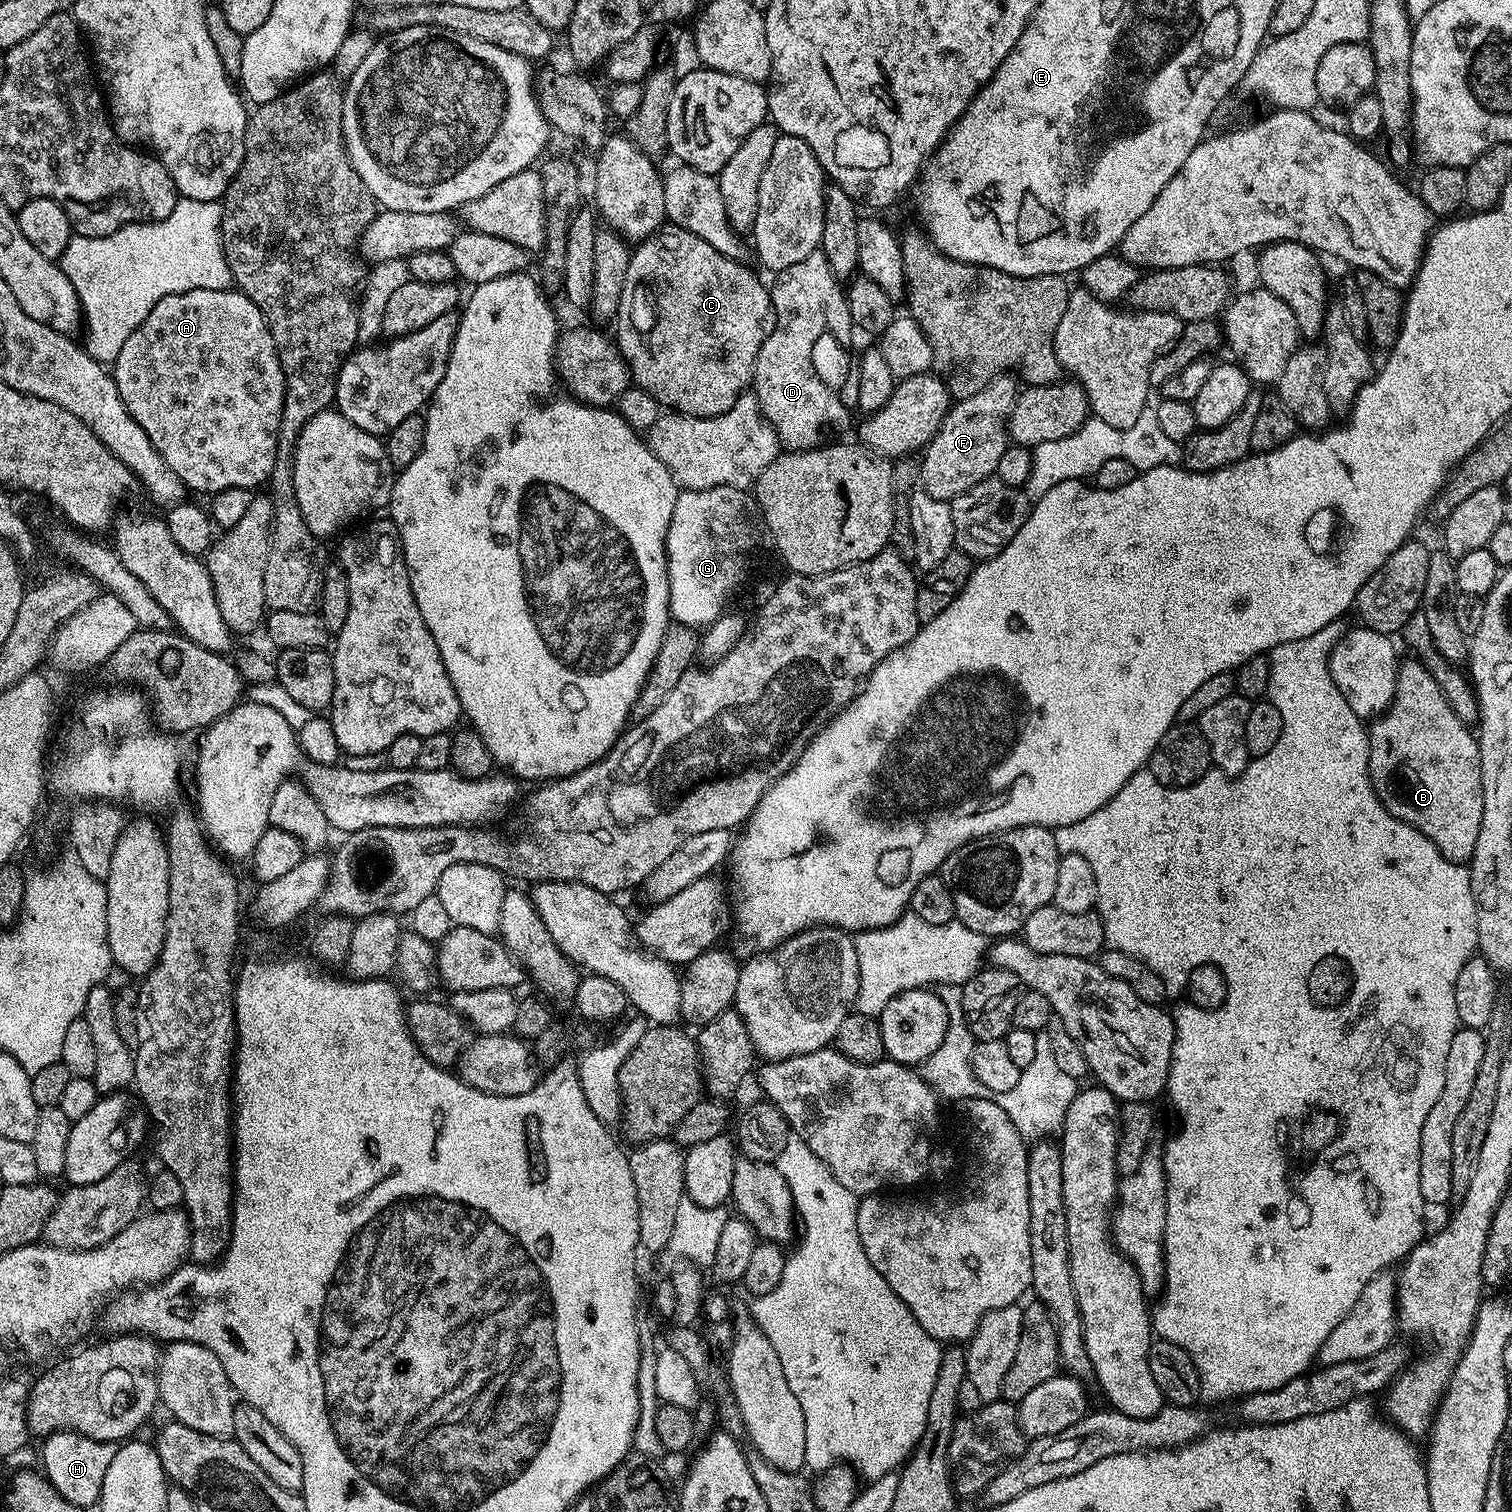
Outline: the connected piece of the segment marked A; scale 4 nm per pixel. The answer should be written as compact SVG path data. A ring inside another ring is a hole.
M219 288L218 290L190 290L182 294L170 294L162 298L146 314L146 322L126 338L122 350L118 350L118 358L110 368L112 377L116 380L118 394L122 394L122 402L126 402L126 410L146 430L146 438L162 454L166 466L178 474L178 478L184 483L185 489L196 492L205 492L211 494L214 492L225 492L231 488L246 488L256 490L256 488L267 481L268 476L274 470L276 461L276 447L278 446L278 426L282 422L282 402L284 401L284 375L280 359L274 346L274 338L270 338L270 330L264 321L264 315L250 302L246 293L239 290L229 290Z

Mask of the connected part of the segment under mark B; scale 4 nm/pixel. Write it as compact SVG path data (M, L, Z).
M1408 658L1408 661L1401 663L1398 668L1396 677L1396 693L1392 699L1391 706L1378 717L1371 721L1368 728L1368 745L1370 746L1370 778L1374 790L1378 794L1378 798L1382 802L1382 806L1386 806L1386 810L1390 810L1390 814L1394 814L1394 818L1398 818L1402 822L1406 822L1410 826L1414 826L1414 830L1418 830L1422 834L1426 834L1426 838L1430 838L1430 842L1434 842L1434 846L1438 846L1438 850L1448 860L1454 861L1456 864L1464 864L1471 861L1474 854L1474 846L1478 842L1478 829L1482 827L1482 770L1480 769L1480 741L1474 735L1473 729L1469 725L1464 724L1457 714L1455 714L1451 705L1448 704L1447 698L1443 694L1443 690L1428 672L1427 666L1420 663L1415 658Z

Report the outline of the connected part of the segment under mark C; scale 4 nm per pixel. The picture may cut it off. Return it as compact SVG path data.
M671 222L657 228L645 240L639 241L632 248L630 266L626 266L626 282L622 282L622 298L618 302L618 310L614 317L614 325L616 324L614 339L616 345L620 347L622 358L628 363L628 375L631 383L635 387L646 390L646 394L653 396L661 409L680 412L683 416L697 416L698 418L710 418L718 414L726 414L726 410L730 410L730 406L734 406L734 402L738 402L738 398L744 395L746 389L751 385L752 371L756 365L758 350L766 335L764 319L767 316L769 319L772 298L769 285L763 284L747 268L748 266L747 263L731 260L718 254L718 250L714 250L714 246L710 246L710 242L702 242L702 238L698 238L698 234L690 234L690 230L680 228Z

